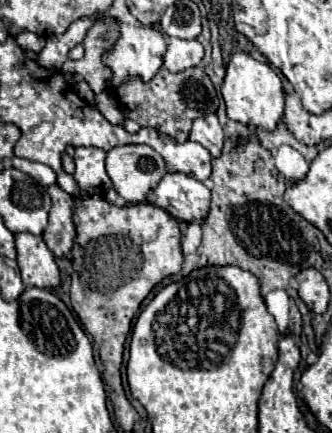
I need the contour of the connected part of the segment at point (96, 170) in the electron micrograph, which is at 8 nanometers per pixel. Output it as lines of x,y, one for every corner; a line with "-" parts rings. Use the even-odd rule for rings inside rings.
75,148
73,162
75,162
73,178
83,192
105,196
105,192
109,188
113,188
107,172
105,172
105,152
103,150

